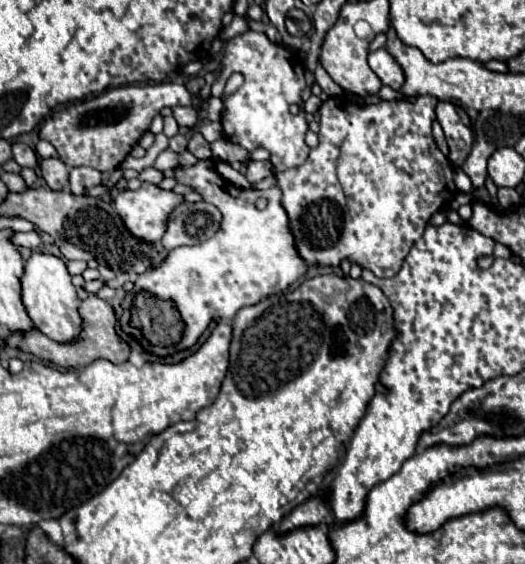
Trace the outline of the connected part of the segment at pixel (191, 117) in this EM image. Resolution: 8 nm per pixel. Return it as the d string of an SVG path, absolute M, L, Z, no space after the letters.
M175 106L173 108L173 118L177 120L179 126L195 126L197 124L197 112L191 106Z

